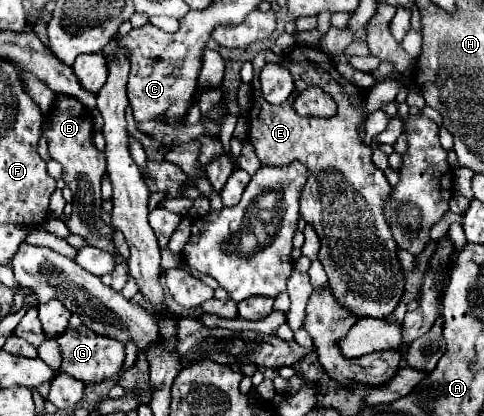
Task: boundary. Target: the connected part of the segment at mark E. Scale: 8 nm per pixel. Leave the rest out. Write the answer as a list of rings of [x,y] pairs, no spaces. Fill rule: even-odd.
[[[296,47],[290,57],[282,59],[294,79],[294,91],[290,99],[280,105],[264,103],[260,99],[260,83],[256,81],[252,85],[258,103],[254,103],[250,111],[250,141],[262,165],[288,165],[292,161],[306,165],[310,173],[300,199],[300,215],[320,237],[322,247],[318,251],[318,261],[328,275],[328,289],[334,299],[358,319],[386,319],[400,303],[406,283],[398,261],[398,245],[384,217],[384,205],[392,201],[394,189],[372,163],[372,147],[358,139],[364,97],[340,77],[336,67],[330,63],[322,67],[314,63],[312,57],[314,53],[310,47]],[[326,77],[348,87],[348,93],[338,101],[338,113],[330,119],[300,117],[292,109],[294,97],[308,85],[314,85],[316,79]]]

